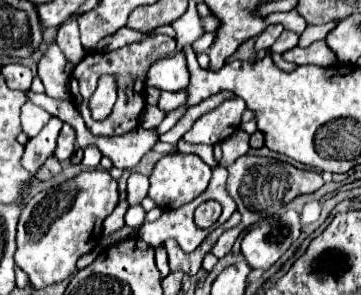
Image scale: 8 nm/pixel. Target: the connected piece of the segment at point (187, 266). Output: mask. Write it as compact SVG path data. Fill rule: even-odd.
M235 210L233 216L231 216L225 224L221 224L219 228L215 228L215 230L203 240L203 244L201 244L195 252L191 252L191 254L185 254L185 252L179 248L177 242L165 242L163 246L165 246L167 254L169 254L169 266L171 266L171 270L175 270L175 272L179 270L179 272L183 272L183 274L197 274L199 268L201 268L203 256L205 256L207 252L211 252L211 248L215 246L217 238L219 238L225 230L237 226L239 222L241 222L241 214Z

